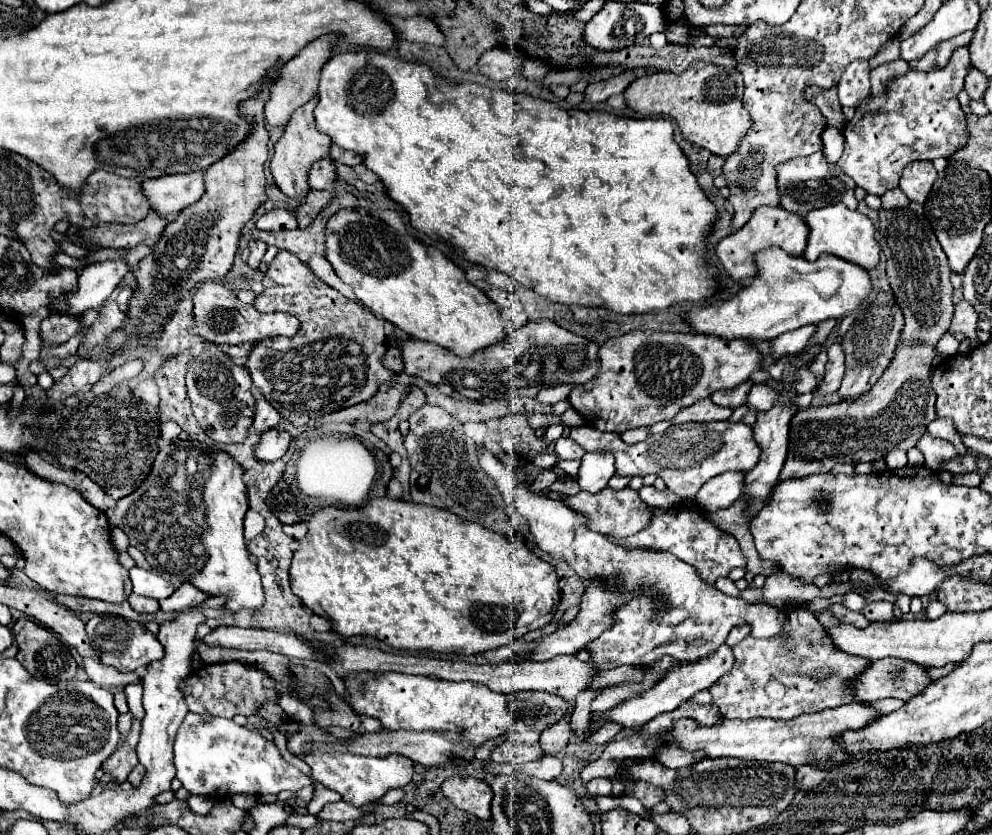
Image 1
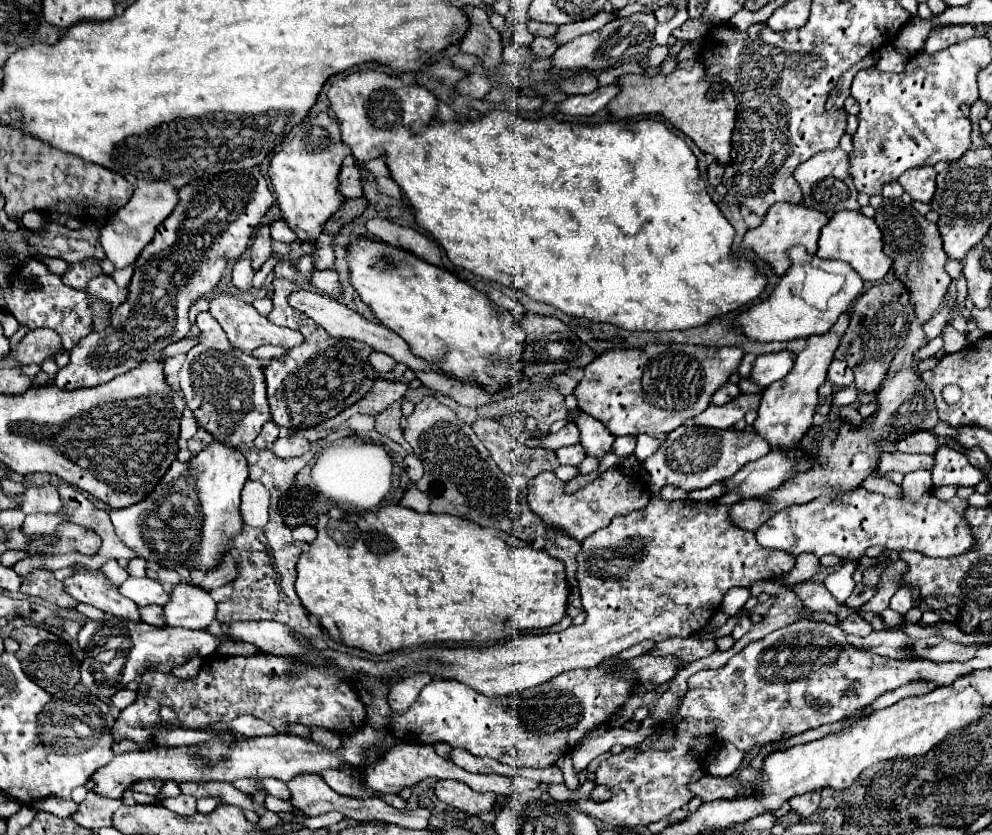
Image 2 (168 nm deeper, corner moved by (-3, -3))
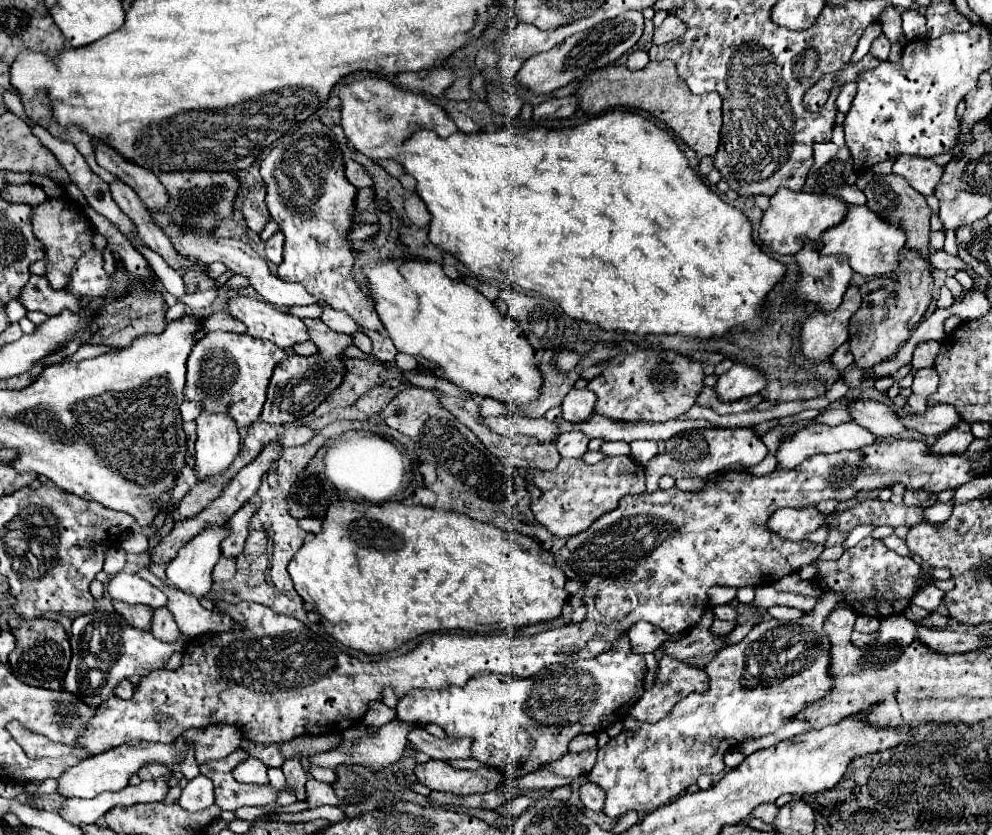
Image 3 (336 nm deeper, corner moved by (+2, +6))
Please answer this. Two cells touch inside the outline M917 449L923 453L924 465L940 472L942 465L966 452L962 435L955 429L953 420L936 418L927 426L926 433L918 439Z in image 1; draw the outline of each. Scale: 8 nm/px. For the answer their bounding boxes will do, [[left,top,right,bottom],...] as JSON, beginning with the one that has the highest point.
[[926,418,966,456],[917,433,959,473]]

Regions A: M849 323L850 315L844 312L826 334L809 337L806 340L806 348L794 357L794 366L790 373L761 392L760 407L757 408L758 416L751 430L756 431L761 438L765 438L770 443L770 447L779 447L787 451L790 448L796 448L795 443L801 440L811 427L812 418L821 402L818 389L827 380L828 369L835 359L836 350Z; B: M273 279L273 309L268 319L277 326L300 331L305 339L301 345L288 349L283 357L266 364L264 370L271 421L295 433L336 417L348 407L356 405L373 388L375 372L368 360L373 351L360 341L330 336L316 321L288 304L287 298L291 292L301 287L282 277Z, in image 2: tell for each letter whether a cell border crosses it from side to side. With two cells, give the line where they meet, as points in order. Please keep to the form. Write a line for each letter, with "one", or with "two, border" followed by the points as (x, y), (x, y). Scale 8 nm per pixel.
A: one
B: one

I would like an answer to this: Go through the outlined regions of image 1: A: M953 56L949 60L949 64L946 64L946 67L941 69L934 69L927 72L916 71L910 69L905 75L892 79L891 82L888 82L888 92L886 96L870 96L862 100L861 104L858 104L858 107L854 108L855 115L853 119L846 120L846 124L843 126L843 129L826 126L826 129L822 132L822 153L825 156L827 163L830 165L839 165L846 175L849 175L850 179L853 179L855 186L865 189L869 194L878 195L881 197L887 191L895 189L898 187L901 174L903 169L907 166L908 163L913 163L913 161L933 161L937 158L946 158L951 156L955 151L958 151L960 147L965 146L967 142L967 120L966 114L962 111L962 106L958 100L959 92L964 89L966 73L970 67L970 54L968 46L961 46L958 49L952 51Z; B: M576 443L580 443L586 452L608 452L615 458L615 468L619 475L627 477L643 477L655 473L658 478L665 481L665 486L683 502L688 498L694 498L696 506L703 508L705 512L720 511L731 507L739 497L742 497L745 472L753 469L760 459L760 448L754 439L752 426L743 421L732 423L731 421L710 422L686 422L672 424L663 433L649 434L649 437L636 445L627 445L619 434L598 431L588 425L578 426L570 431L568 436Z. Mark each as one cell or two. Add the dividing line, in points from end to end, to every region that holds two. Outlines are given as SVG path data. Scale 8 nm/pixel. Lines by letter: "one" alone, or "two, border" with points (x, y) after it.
A: two, border (842, 129), (843, 149), (836, 164)
B: two, border (744, 473), (726, 471), (717, 474), (706, 481), (694, 497)

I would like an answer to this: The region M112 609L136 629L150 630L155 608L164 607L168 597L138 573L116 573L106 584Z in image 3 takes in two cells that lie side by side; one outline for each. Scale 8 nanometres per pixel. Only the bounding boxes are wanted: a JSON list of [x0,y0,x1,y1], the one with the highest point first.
[[106,573,168,610],[111,600,153,630]]

